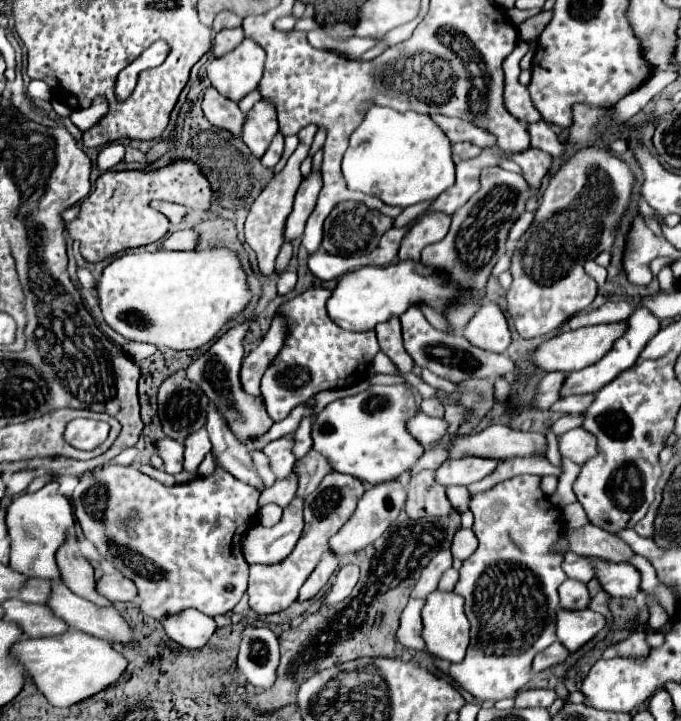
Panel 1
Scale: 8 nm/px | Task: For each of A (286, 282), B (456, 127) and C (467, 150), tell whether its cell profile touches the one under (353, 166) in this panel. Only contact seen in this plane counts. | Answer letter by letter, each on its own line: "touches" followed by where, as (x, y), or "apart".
A: apart
B: touches (441, 129)
C: touches (452, 153)

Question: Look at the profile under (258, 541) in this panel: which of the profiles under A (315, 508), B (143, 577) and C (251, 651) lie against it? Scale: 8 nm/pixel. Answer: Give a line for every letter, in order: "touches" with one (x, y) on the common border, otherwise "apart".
A: touches (295, 544)
B: touches (240, 544)
C: apart

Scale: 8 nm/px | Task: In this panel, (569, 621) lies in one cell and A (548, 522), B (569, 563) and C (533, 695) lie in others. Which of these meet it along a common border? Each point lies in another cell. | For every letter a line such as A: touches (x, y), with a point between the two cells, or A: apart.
A: touches (553, 623)
B: apart
C: apart

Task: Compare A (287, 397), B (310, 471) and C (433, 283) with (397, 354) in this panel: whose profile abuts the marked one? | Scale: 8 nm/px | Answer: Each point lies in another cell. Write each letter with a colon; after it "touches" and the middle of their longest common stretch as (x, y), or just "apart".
A: touches (377, 339)
B: apart
C: touches (386, 320)

